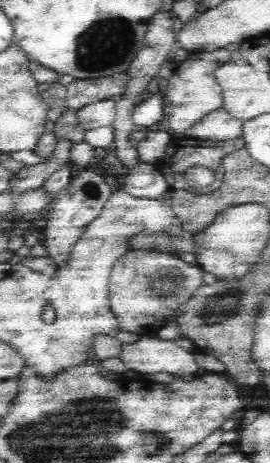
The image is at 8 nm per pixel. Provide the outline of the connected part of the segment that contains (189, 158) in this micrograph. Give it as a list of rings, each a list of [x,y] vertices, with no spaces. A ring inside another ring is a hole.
[[[183,137],[183,139],[171,139],[171,145],[167,147],[167,151],[165,151],[165,157],[159,161],[159,163],[155,163],[155,167],[157,167],[157,171],[165,177],[165,181],[169,183],[169,187],[171,187],[171,191],[187,191],[187,193],[193,193],[193,195],[211,195],[211,193],[217,193],[219,191],[219,187],[223,185],[223,181],[225,181],[225,171],[223,171],[223,165],[221,165],[221,161],[229,155],[229,153],[233,153],[233,151],[237,151],[237,149],[243,149],[245,147],[245,141],[243,139],[235,139],[235,141],[223,141],[223,143],[213,143],[213,141],[201,141],[201,139],[193,139],[193,137]],[[193,165],[203,165],[203,167],[207,167],[207,169],[211,169],[215,175],[217,175],[217,179],[213,181],[213,185],[211,187],[205,187],[203,191],[199,191],[199,189],[195,189],[195,187],[189,187],[187,185],[187,181],[183,179],[183,175],[187,173],[187,169],[191,169]]]

